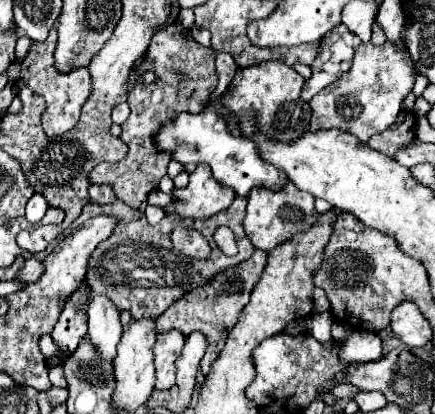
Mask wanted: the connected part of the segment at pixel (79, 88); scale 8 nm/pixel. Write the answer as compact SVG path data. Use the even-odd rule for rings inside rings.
M51 28L47 40L33 42L25 60L21 62L21 72L19 72L19 82L17 82L19 86L27 86L45 98L47 108L41 116L41 124L43 124L43 132L47 136L59 136L59 134L71 130L77 124L81 106L91 92L91 78L89 78L89 72L85 66L73 68L71 72L59 72L55 68L55 58L53 58L55 44L57 44L57 30L55 28Z

